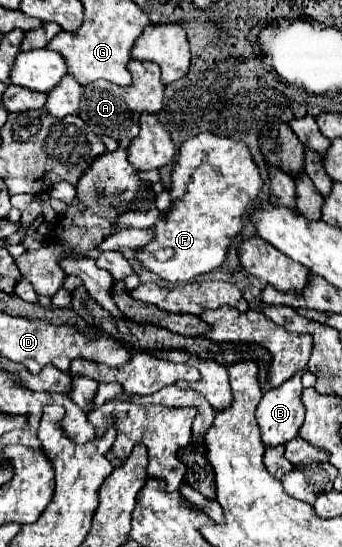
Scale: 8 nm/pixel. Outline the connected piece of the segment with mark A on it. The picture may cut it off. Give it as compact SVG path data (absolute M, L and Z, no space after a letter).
M132 60L128 62L128 72L132 74L132 84L122 88L112 82L90 82L84 86L84 94L80 100L78 116L88 122L88 126L98 136L110 136L118 142L132 140L140 130L140 114L144 112L160 112L160 102L164 98L164 84L160 80L160 68L152 62L140 62Z

